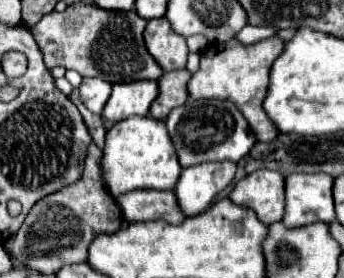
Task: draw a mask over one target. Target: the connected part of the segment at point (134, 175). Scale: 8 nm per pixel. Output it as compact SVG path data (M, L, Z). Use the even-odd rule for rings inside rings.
M132 116L122 122L116 122L106 132L106 142L100 158L100 176L104 178L104 188L112 196L122 196L128 190L136 188L154 188L154 190L172 190L180 176L182 168L176 158L176 150L166 132L164 122L152 120L148 116Z

